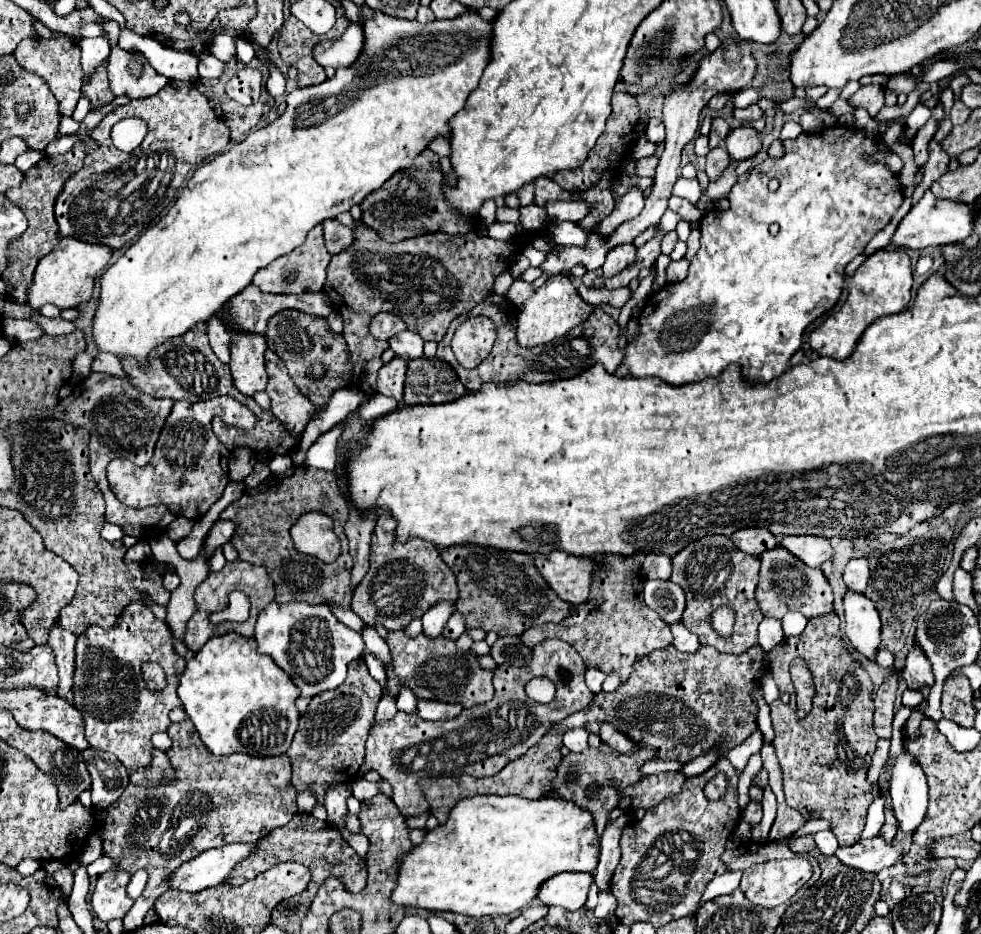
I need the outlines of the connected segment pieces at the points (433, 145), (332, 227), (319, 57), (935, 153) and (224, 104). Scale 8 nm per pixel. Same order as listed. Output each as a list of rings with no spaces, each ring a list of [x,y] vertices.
[[[439,136],[435,138],[428,146],[428,149],[437,153],[440,157],[449,157],[451,147],[447,138]]]
[[[326,220],[324,224],[324,240],[326,240],[326,248],[330,254],[338,254],[346,248],[352,246],[354,242],[354,232],[348,226],[342,226],[336,220]]]
[[[350,24],[344,36],[332,40],[328,46],[326,40],[318,42],[314,46],[314,60],[324,68],[326,66],[342,68],[342,66],[350,66],[358,58],[358,52],[362,52],[362,26]]]
[[[932,140],[932,142],[930,142],[930,158],[928,158],[928,162],[922,166],[922,168],[924,168],[922,182],[916,186],[916,190],[914,190],[914,194],[912,194],[912,202],[914,202],[914,204],[916,204],[916,202],[922,198],[922,194],[931,187],[932,182],[936,182],[940,176],[947,172],[950,160],[950,156],[942,150],[942,146],[940,146],[936,140]]]
[[[232,58],[226,62],[226,68],[224,68],[224,74],[220,78],[214,78],[214,80],[196,80],[198,82],[208,82],[206,88],[204,88],[204,96],[208,98],[210,102],[210,108],[214,110],[214,114],[228,124],[230,128],[230,138],[234,142],[242,140],[248,130],[252,130],[258,120],[274,106],[274,98],[264,92],[262,94],[262,100],[258,104],[252,104],[252,106],[242,106],[234,100],[230,100],[224,92],[224,84],[230,80],[230,76],[234,76],[234,72],[238,70],[240,66],[240,60]]]

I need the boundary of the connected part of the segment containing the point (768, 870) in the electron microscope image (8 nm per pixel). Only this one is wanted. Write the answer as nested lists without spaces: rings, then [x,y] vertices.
[[[806,858],[781,859],[756,864],[743,872],[740,889],[752,904],[776,908],[792,898],[812,876]]]

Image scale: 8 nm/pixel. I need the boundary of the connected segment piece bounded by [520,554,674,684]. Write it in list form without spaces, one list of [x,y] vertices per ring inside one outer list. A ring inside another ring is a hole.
[[[604,554],[594,558],[596,572],[592,578],[590,596],[584,604],[578,604],[568,618],[558,624],[544,624],[528,628],[520,638],[526,646],[534,648],[546,638],[562,638],[570,646],[578,650],[578,654],[586,660],[586,666],[596,666],[604,674],[618,672],[620,684],[628,680],[632,674],[632,666],[648,656],[654,650],[662,650],[672,644],[672,632],[660,616],[644,604],[642,588],[646,578],[642,576],[642,562],[638,558],[624,558],[618,554]]]

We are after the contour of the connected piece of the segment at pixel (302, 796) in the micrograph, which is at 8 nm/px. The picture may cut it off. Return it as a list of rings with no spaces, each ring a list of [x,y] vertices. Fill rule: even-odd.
[[[305,790],[304,792],[298,793],[296,803],[298,812],[306,814],[311,813],[317,804],[315,796],[312,794],[312,790]]]

